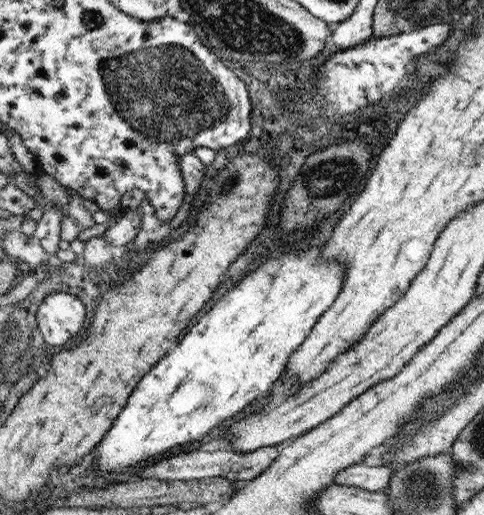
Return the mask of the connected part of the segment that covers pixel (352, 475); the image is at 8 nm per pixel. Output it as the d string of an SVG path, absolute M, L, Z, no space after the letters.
M364 461L336 473L335 483L346 487L358 487L364 491L384 492L394 475L394 465L370 467Z

